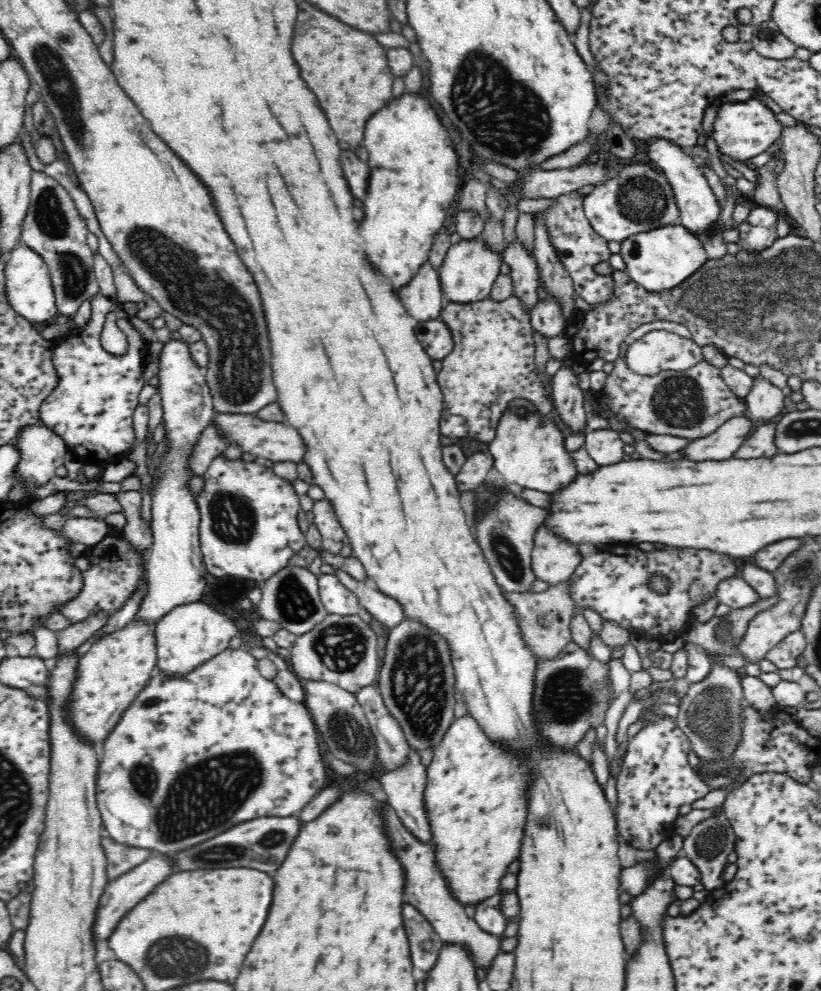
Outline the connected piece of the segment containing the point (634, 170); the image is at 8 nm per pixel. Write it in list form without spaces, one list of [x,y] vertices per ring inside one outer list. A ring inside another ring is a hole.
[[[640,163],[621,168],[612,181],[594,187],[582,202],[594,230],[608,242],[622,242],[638,232],[678,224],[679,210],[666,174]]]

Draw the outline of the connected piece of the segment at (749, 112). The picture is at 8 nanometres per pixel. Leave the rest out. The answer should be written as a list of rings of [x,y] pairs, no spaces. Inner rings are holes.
[[[755,98],[720,106],[713,127],[713,138],[719,152],[737,161],[748,160],[768,151],[771,144],[779,140],[782,128],[776,114]]]

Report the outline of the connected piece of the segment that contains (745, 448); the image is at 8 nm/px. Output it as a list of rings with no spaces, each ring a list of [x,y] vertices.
[[[766,422],[757,424],[755,431],[748,436],[746,442],[733,454],[736,460],[748,458],[770,458],[777,454],[774,444],[775,424]]]

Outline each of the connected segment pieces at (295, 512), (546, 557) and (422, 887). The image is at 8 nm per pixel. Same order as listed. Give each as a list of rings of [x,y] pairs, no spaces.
[[[220,453],[209,464],[201,482],[202,489],[194,494],[193,499],[200,512],[199,544],[208,575],[222,580],[236,576],[240,582],[267,582],[308,545],[299,495],[292,482],[276,475],[272,467],[256,461],[232,459]]]
[[[542,522],[534,532],[532,569],[538,579],[556,586],[571,580],[585,558],[585,548],[568,542]]]
[[[387,801],[384,815],[386,815],[386,831],[388,834],[392,832],[392,840],[394,840],[392,849],[398,855],[398,859],[404,863],[404,869],[406,869],[406,888],[402,894],[405,902],[415,906],[428,919],[443,943],[466,943],[472,949],[476,968],[485,966],[486,970],[490,961],[500,950],[502,937],[484,931],[474,918],[468,916],[464,911],[464,904],[456,899],[450,889],[448,879],[444,877],[442,869],[436,864],[435,852],[430,849],[430,845],[422,844],[417,838],[414,840],[414,836],[407,831]]]

